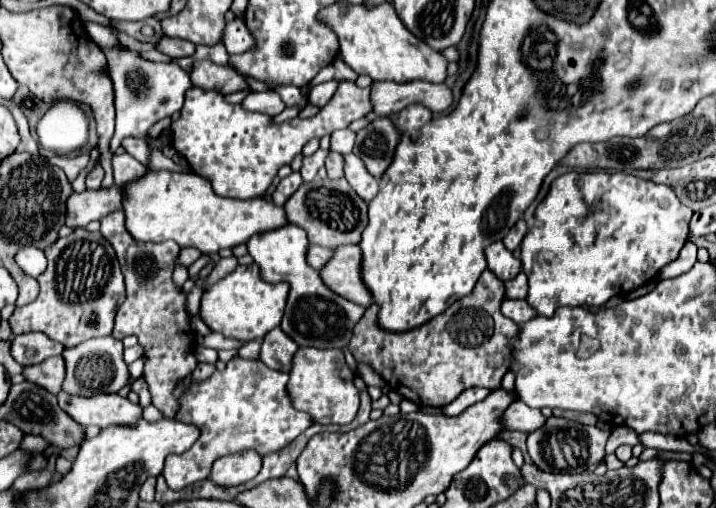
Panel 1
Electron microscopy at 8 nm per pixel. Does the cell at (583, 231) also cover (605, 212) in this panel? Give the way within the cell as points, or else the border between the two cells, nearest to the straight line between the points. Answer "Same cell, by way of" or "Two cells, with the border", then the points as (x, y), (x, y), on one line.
Same cell, by way of (592, 217)

